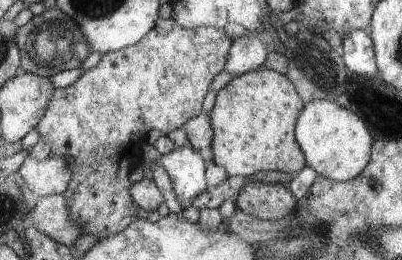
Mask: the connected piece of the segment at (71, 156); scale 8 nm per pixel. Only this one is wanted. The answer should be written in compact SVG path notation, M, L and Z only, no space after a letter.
M173 18L158 19L157 25L140 42L125 49L103 54L97 65L66 88L54 91L37 129L40 140L51 145L51 158L66 160L71 172L70 185L63 193L70 206L71 221L82 235L93 235L97 241L113 238L139 219L129 175L142 163L143 150L153 130L167 136L187 121L201 115L203 99L211 81L226 67L231 43L230 35L214 27L184 28Z

